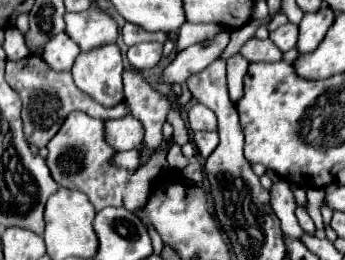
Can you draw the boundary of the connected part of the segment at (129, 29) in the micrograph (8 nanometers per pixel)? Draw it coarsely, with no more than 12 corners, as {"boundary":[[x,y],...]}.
{"boundary":[[126,22],[122,28],[124,42],[164,42],[164,32],[146,32],[144,28]]}

